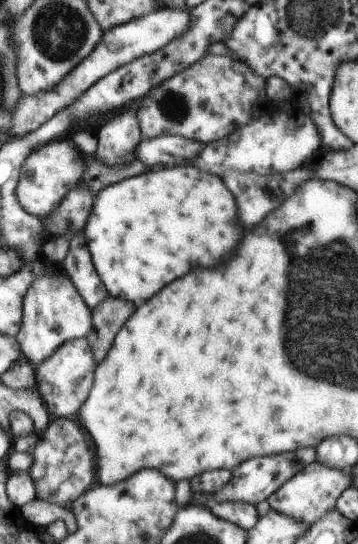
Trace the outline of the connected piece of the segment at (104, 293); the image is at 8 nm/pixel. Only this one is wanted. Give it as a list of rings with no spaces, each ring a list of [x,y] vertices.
[[[76,232],[71,237],[70,250],[61,265],[91,309],[98,307],[110,295],[95,268],[84,232]]]

